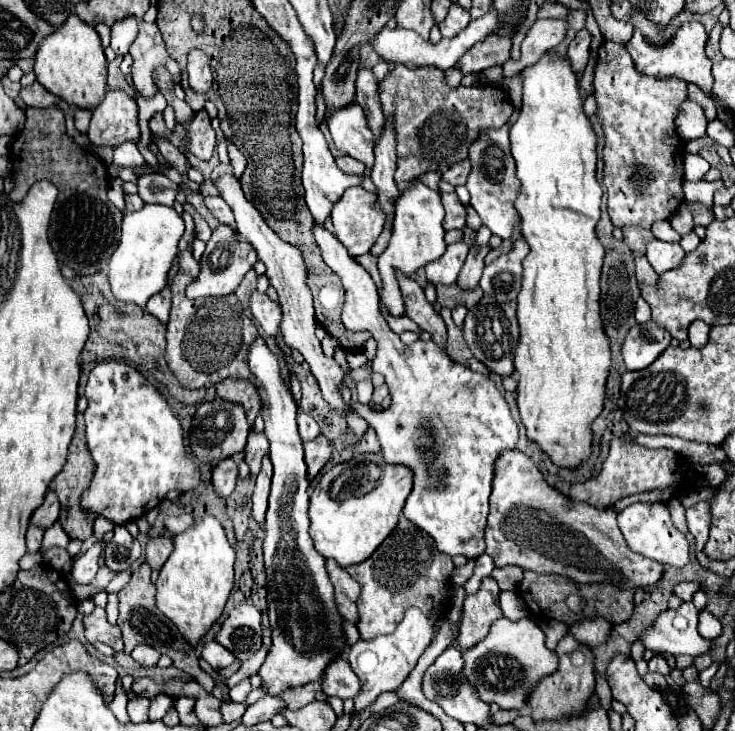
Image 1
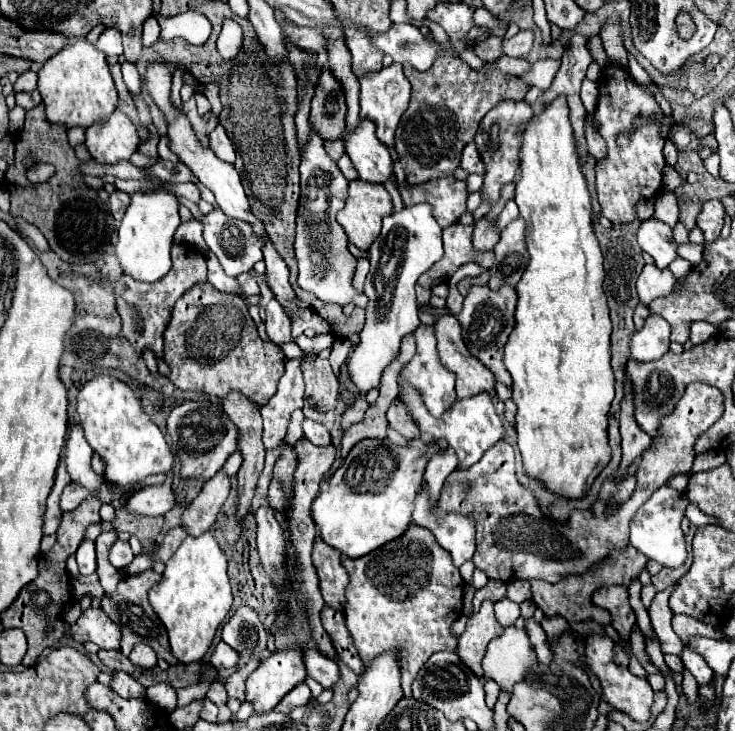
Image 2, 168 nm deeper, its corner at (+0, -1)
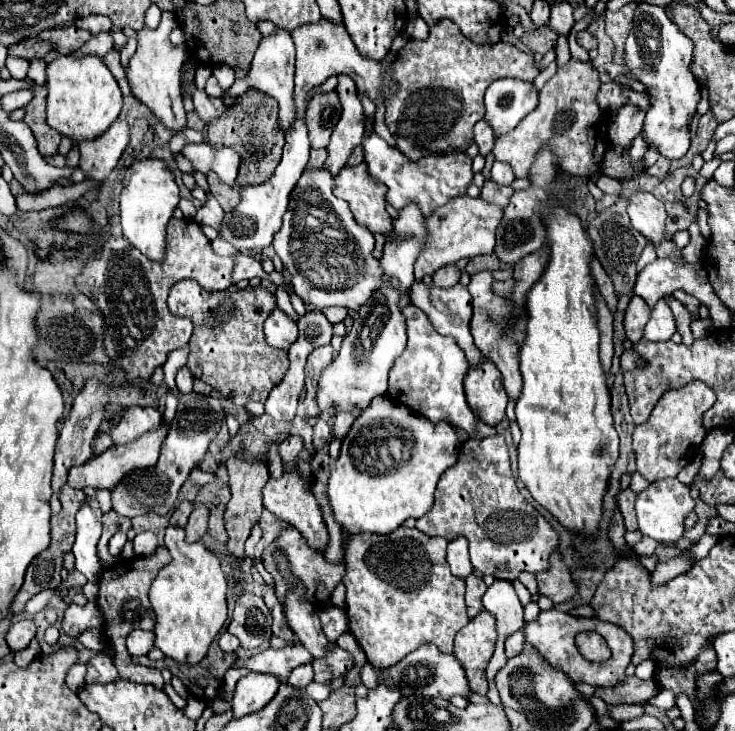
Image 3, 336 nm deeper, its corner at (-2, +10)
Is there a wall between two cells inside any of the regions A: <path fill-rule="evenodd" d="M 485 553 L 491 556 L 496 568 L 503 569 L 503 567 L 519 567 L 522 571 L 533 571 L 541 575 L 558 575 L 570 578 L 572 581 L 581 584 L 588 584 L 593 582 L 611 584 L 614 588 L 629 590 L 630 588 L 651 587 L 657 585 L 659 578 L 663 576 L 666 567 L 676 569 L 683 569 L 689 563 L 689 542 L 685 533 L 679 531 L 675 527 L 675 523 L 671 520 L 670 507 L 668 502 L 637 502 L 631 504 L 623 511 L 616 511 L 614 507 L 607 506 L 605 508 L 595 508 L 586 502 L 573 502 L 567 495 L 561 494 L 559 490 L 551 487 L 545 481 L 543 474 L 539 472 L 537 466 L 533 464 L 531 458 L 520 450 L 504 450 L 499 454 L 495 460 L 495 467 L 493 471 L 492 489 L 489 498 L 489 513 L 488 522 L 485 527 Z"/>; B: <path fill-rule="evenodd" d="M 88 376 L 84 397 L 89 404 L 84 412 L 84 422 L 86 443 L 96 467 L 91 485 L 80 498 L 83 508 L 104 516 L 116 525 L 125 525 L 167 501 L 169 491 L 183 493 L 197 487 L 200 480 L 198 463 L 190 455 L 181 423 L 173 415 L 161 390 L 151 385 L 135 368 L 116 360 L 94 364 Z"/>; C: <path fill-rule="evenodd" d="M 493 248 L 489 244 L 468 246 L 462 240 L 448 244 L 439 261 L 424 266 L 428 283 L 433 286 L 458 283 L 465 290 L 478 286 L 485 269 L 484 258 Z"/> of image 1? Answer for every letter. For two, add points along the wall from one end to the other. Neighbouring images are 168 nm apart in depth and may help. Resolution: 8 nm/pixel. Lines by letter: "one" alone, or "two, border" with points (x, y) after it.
A: two, border (620, 511), (617, 516), (617, 525), (626, 544), (634, 551), (656, 559), (666, 566)
B: one
C: two, border (470, 247), (458, 271), (456, 282)

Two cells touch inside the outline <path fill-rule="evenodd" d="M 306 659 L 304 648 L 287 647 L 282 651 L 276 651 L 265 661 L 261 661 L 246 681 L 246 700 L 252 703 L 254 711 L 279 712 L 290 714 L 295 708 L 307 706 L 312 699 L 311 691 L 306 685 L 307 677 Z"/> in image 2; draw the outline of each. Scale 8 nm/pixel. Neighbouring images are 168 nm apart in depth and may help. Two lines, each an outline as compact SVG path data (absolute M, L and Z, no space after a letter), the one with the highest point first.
M290 646L282 651L277 650L265 661L261 661L257 669L249 675L246 681L246 700L252 703L256 713L271 712L289 691L305 682L307 673L304 648Z
M299 683L279 701L279 704L274 708L274 712L290 714L295 708L307 706L311 699L311 691L308 685Z

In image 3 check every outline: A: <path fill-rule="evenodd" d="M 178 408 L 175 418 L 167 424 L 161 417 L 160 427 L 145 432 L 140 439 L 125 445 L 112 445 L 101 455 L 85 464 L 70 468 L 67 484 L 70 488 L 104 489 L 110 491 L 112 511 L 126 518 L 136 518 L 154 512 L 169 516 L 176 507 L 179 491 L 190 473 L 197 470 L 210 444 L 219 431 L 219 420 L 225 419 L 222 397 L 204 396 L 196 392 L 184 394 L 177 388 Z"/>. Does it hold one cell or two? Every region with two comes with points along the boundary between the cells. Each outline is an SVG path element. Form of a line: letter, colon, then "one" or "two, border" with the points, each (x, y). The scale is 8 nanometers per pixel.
A: two, border (170, 424), (160, 445), (159, 454), (154, 465), (141, 470), (134, 470), (109, 490)

